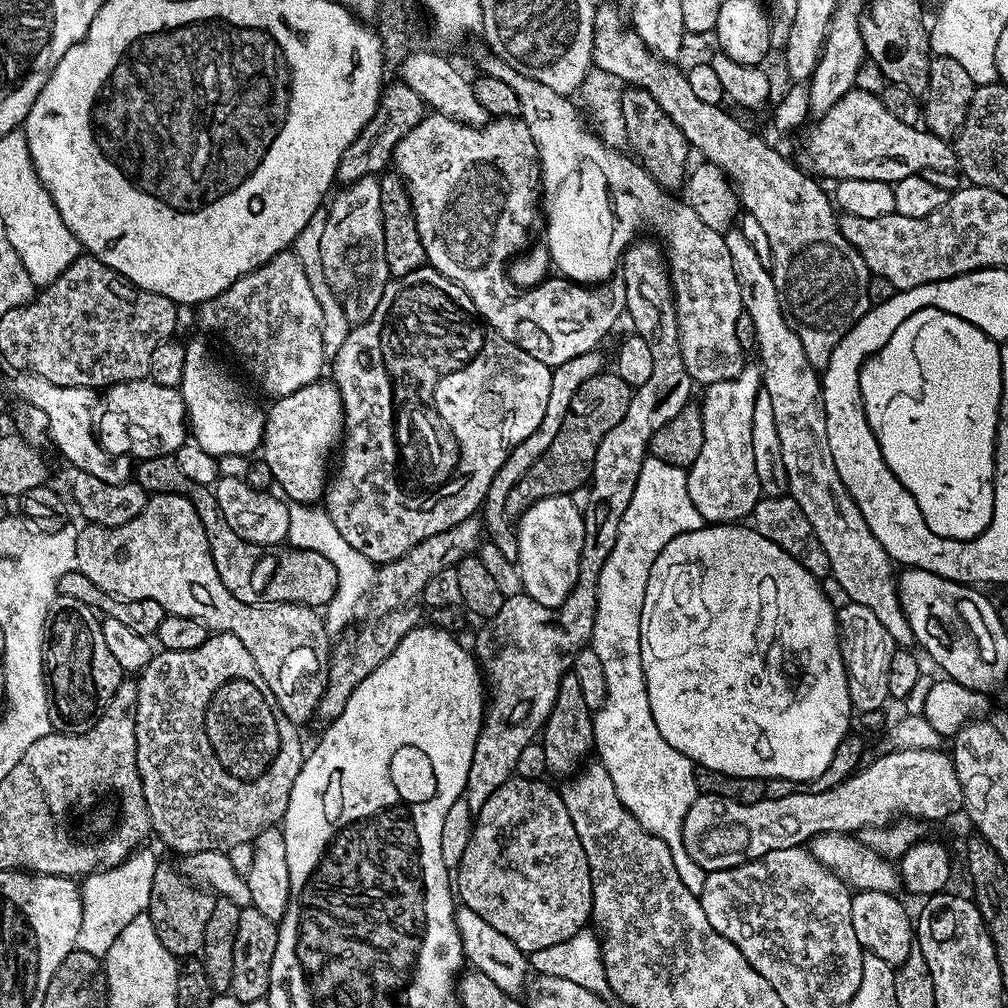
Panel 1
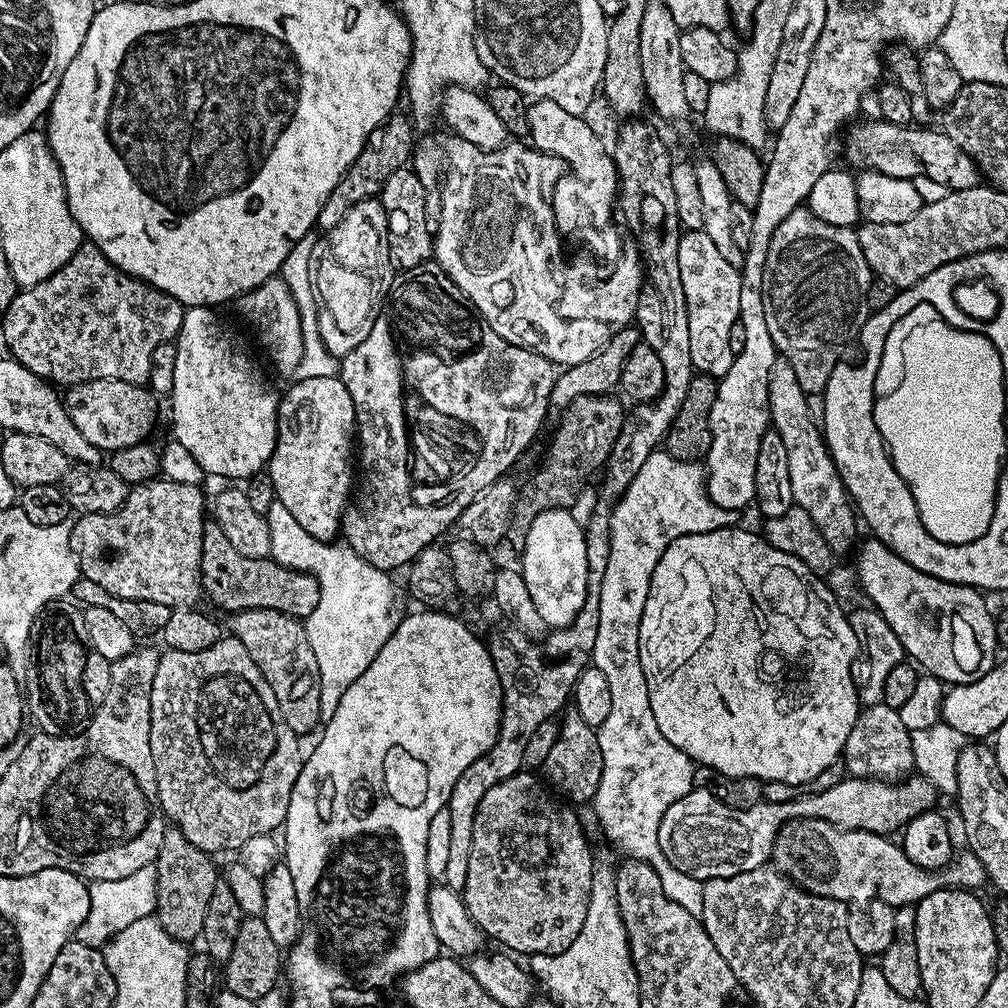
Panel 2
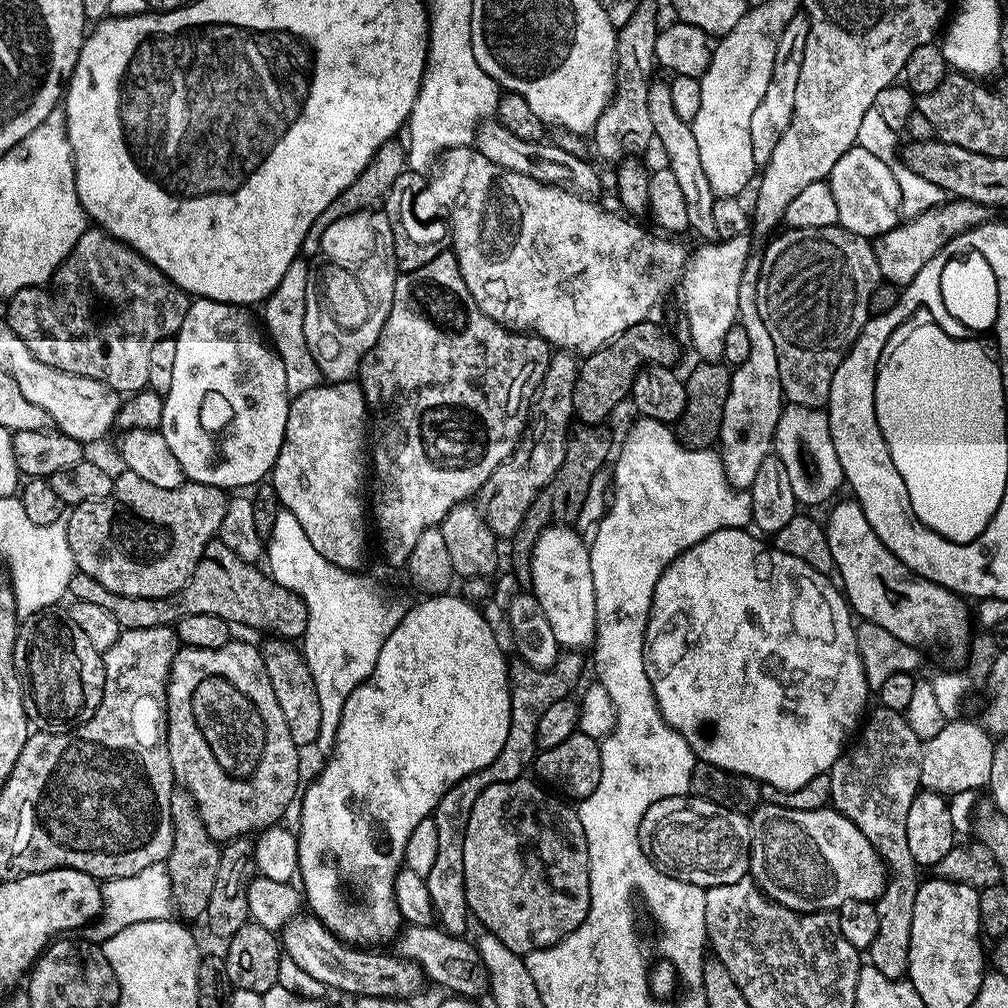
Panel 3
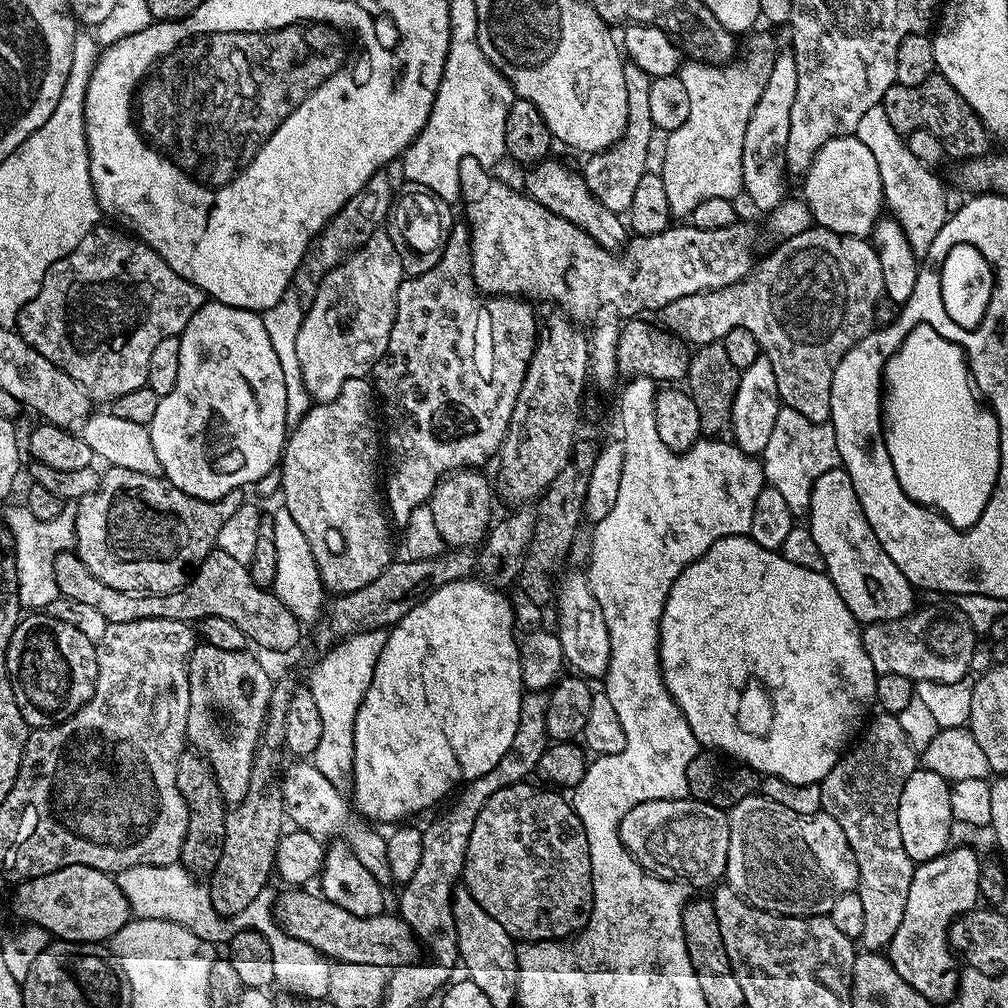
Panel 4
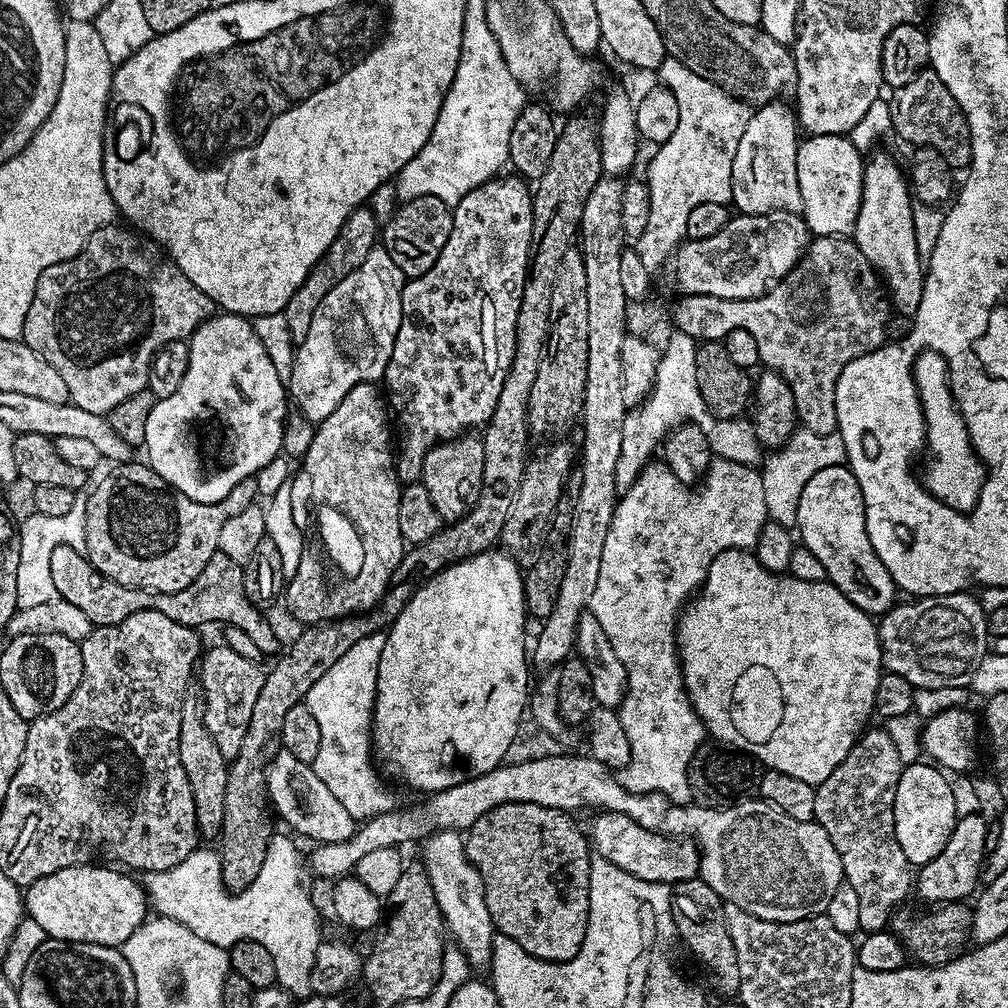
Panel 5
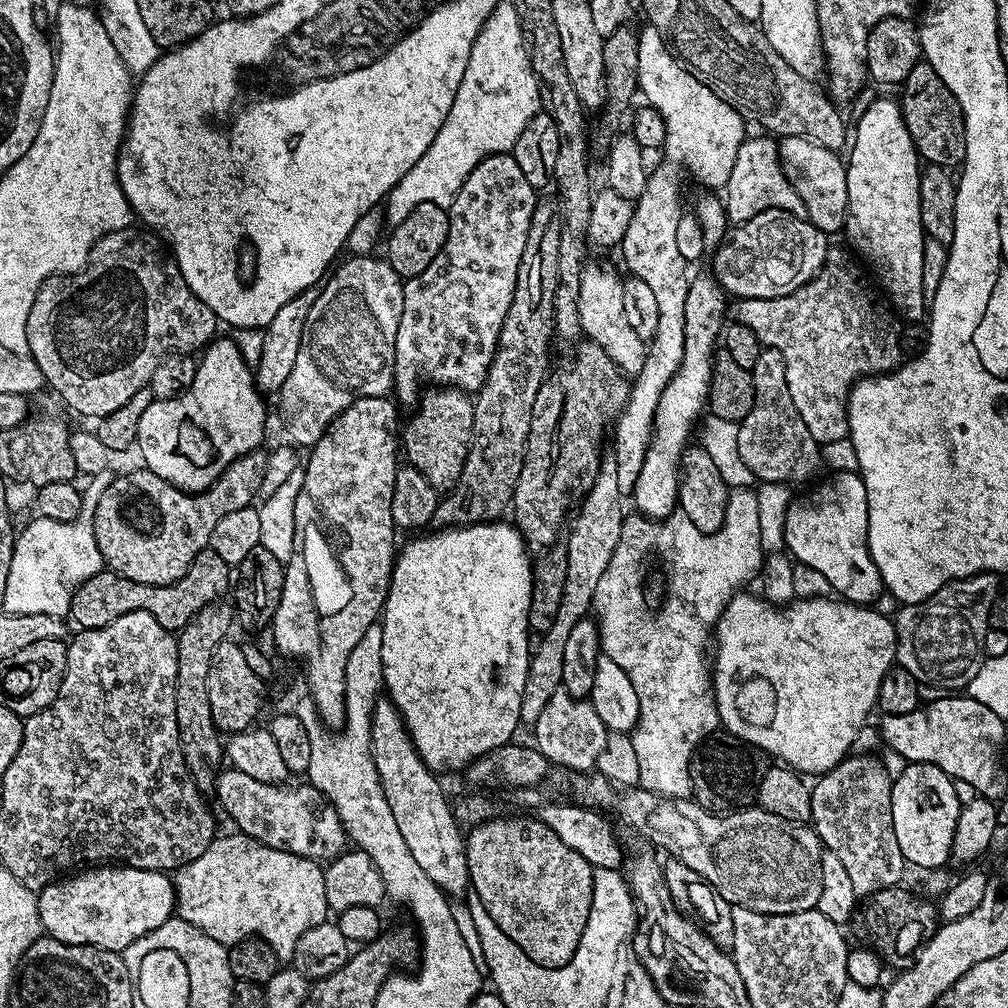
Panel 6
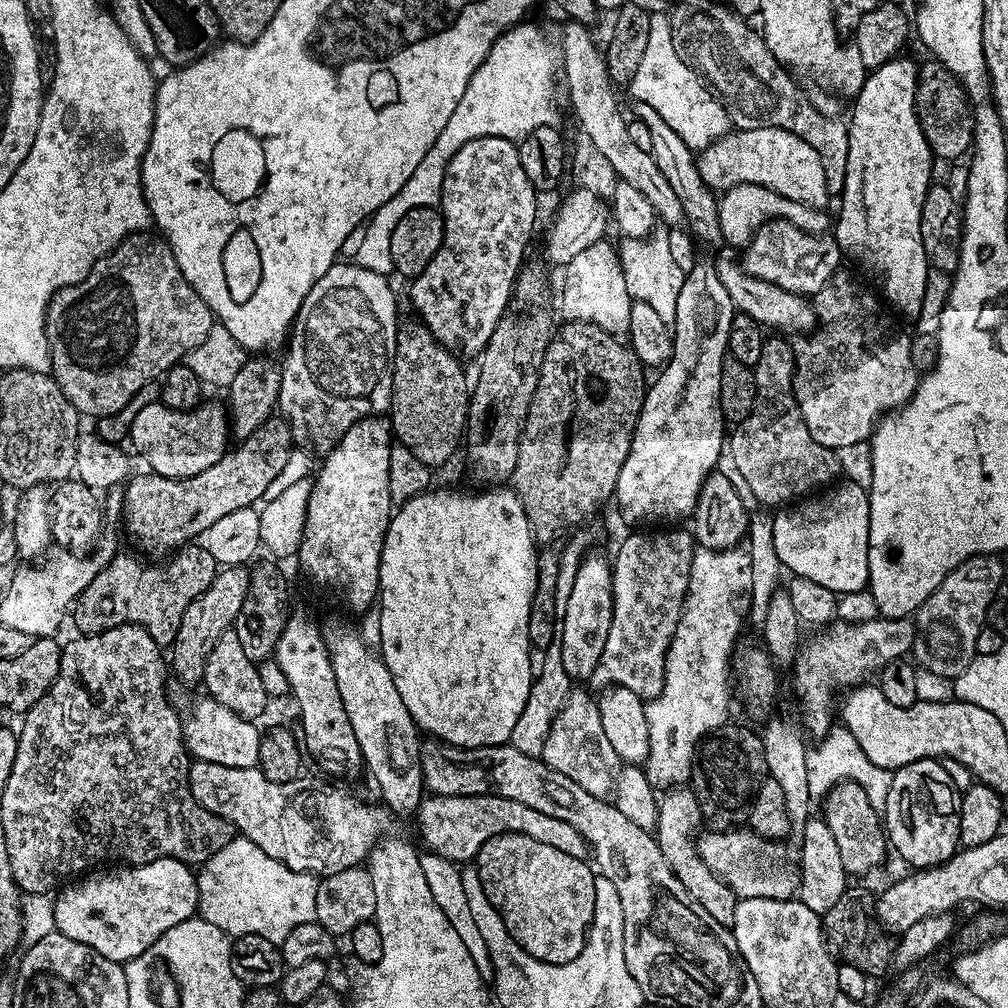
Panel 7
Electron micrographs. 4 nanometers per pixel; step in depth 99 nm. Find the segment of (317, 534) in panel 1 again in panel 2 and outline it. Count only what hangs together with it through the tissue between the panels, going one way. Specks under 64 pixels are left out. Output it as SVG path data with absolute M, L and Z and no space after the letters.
M279 502L270 506L267 518L272 543L271 559L277 560L283 568L309 572L320 583L318 606L314 606L303 626L318 662L322 702L320 718L327 722L334 710L338 710L342 694L346 694L352 683L366 674L366 666L374 662L382 646L386 646L386 638L394 634L404 619L404 600L389 573L370 566L370 562L343 543L319 540L306 534L306 530L294 522L294 514L286 512Z

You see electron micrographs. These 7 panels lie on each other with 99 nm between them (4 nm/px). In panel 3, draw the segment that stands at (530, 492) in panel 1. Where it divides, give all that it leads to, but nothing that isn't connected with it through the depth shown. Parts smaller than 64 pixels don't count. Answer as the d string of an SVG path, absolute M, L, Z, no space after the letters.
M587 422L573 427L568 437L566 458L562 458L562 466L550 478L550 482L534 498L530 510L526 510L526 518L522 518L522 526L510 538L512 544L512 572L520 586L531 585L532 551L542 534L551 524L571 525L578 518L578 510L582 510L582 502L586 502L586 493L590 490L590 482L594 482L594 474L605 467L608 460L608 436L603 427Z

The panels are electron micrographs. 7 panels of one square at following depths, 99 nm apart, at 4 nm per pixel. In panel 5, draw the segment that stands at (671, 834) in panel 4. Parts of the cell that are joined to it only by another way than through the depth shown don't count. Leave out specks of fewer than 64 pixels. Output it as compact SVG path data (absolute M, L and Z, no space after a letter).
M601 811L592 820L590 844L595 855L606 858L614 866L642 878L659 884L675 885L687 882L700 871L700 854L697 845L692 842L681 842L675 836L665 836L663 832L646 830L634 818L617 812Z

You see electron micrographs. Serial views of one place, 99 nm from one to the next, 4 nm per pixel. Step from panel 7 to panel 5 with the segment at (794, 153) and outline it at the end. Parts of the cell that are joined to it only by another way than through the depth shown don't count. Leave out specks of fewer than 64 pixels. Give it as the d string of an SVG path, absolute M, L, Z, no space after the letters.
M847 135L842 136L808 136L801 139L796 145L796 165L798 166L798 190L802 190L802 206L804 221L808 223L809 233L813 237L818 236L843 236L847 237L849 234L855 233L856 219L858 218L858 210L862 206L862 182L864 181L864 162L865 157L861 154Z

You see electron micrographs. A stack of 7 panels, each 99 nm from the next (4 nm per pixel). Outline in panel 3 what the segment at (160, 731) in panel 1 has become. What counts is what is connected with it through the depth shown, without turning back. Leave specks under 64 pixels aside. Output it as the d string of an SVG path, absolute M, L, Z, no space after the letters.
M239 638L229 640L226 646L218 646L218 650L181 647L168 675L166 715L172 775L194 798L210 836L217 842L227 842L251 837L272 825L279 825L284 820L282 819L284 811L291 806L292 799L294 804L302 788L302 783L300 784L302 752L297 748L294 738L290 738L290 726L286 726L286 718L279 708L276 716L272 716L270 721L268 760L264 760L260 774L256 776L253 784L232 784L232 780L224 780L220 768L216 768L216 760L212 760L208 748L204 748L202 730L198 728L192 709L192 695L200 682L200 676L208 676L208 672L266 674L264 653L257 645L255 648L254 645L247 644Z

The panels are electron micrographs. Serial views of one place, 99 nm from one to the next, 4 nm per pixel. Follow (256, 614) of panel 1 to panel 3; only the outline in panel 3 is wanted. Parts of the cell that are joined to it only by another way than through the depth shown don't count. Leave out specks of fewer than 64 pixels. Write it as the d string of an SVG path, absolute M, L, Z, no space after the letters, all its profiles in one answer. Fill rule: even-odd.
M124 470L121 476L117 475L112 481L112 493L105 500L87 500L75 505L67 513L66 523L68 525L68 541L70 550L74 554L74 562L77 569L84 572L94 582L102 582L106 590L110 590L119 596L141 596L142 598L159 598L168 596L172 592L177 592L182 585L194 574L194 570L200 566L200 559L208 543L219 533L222 517L226 514L226 506L230 499L229 493L222 488L206 486L205 484L193 484L185 482L179 484L174 490L162 490L162 486L153 486L151 482L146 482L146 478L138 478L138 474ZM283 638L265 640L268 641L262 644L264 665L270 678L270 686L274 686L274 698L278 698L278 706L286 718L286 726L290 726L290 738L294 738L297 748L307 749L307 744L315 745L322 730L322 705L318 702L318 690L314 687L310 666L304 660L303 651L295 643Z

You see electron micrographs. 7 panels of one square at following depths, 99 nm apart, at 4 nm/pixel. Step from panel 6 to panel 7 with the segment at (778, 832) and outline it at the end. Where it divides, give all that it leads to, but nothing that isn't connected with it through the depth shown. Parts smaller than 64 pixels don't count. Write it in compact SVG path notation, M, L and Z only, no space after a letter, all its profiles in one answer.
M737 826L731 830L708 830L698 840L702 862L706 862L712 873L722 882L726 882L726 886L730 886L732 893L741 900L791 900L797 895L800 874L793 857L792 860L788 857L788 852L782 845L780 840L765 840L744 826Z

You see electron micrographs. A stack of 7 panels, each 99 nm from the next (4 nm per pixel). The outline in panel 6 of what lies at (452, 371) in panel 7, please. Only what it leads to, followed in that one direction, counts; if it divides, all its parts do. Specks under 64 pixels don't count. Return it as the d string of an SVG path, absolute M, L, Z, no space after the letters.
M432 386L419 397L414 411L416 416L407 417L402 428L402 452L408 455L407 463L424 475L426 482L437 490L451 490L462 474L462 466L466 462L466 454L472 445L472 431L474 430L474 403L469 393L462 392L451 386Z

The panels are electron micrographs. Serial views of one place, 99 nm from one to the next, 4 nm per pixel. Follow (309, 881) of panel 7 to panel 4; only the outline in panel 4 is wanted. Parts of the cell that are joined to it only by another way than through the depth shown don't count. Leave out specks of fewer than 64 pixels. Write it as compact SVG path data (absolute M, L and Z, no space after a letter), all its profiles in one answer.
M179 862L162 866L130 866L115 873L114 879L118 890L122 890L128 903L128 911L133 917L142 920L169 920L181 924L186 930L213 946L219 946L220 943L223 945L232 939L233 934L246 928L262 933L270 942L270 954L274 954L275 987L285 988L290 995L305 996L308 1000L327 999L331 968L329 961L321 956L314 946L296 940L284 932L274 915L274 896L271 896L271 891L260 892L258 898L250 902L250 906L246 906L246 910L228 919L214 910L207 883L199 884L196 881L199 879Z

